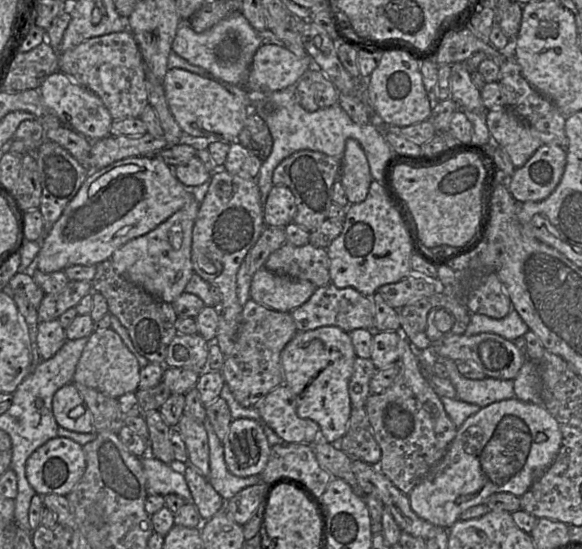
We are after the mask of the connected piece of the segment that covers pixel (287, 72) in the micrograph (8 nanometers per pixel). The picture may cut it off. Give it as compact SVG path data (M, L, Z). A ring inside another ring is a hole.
M263 43L254 55L244 87L251 92L293 88L312 64L308 55L297 57L283 45Z

